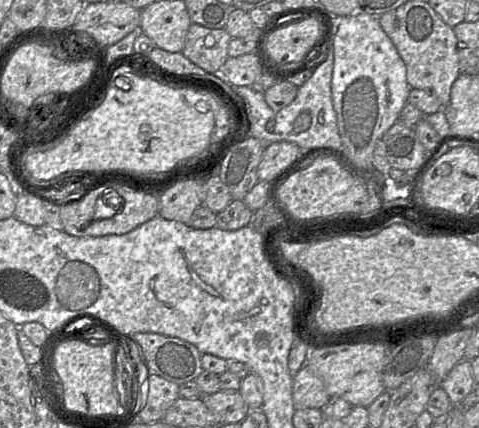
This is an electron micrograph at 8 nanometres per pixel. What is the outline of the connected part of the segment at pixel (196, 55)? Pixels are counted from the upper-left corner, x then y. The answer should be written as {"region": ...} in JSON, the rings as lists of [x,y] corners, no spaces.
{"region":[[[192,23],[182,53],[206,72],[218,74],[228,58],[228,45],[231,38],[224,28],[210,29]]]}

